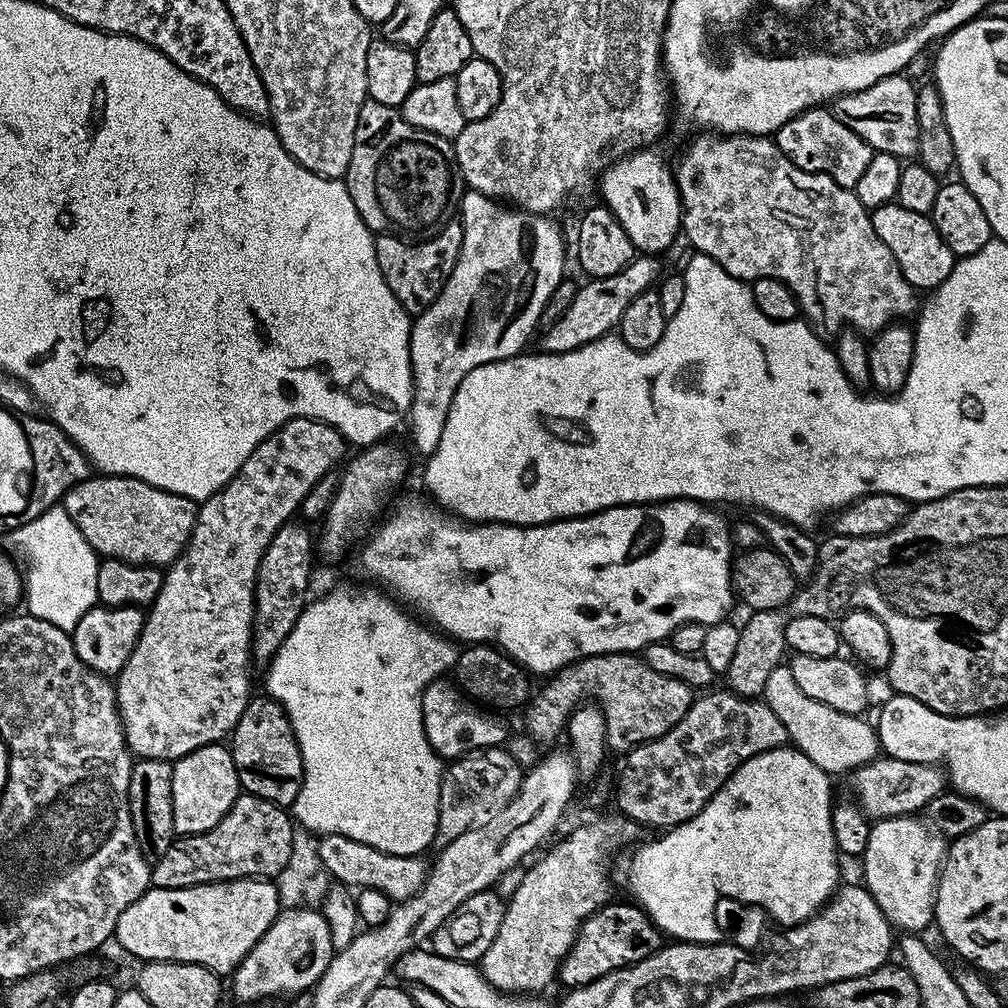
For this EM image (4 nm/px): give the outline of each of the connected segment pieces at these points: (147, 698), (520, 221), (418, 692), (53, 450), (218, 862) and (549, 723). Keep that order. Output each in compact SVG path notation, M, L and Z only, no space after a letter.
M303 416L297 420L291 420L281 426L277 432L270 434L242 462L242 470L222 490L214 493L209 500L199 505L196 513L196 525L192 536L180 557L164 572L162 590L158 598L147 609L144 617L144 629L140 631L138 642L126 662L126 666L115 677L116 709L120 712L120 721L124 727L124 740L128 744L128 751L133 757L142 760L167 760L175 762L186 754L198 750L207 744L223 741L235 728L238 718L242 718L242 710L248 705L250 691L248 692L248 664L252 660L252 615L256 609L256 575L258 566L262 562L262 554L266 554L266 546L270 546L270 538L278 534L278 530L297 515L302 498L310 494L310 486L322 478L322 474L333 471L341 463L340 455L346 449L346 441L331 424L324 424L321 420L310 420Z
M471 190L465 191L460 197L458 205L459 219L464 219L464 233L460 236L460 253L456 256L456 265L451 265L448 272L448 280L444 283L444 288L438 294L438 298L424 312L419 313L412 320L412 333L410 334L410 362L412 363L412 406L408 410L406 425L408 432L412 435L412 444L421 452L424 458L431 456L432 451L438 446L438 438L442 438L442 426L446 426L448 411L452 405L452 399L456 393L456 388L478 366L486 366L490 362L499 360L509 360L512 356L521 355L528 344L528 339L537 331L536 323L540 320L540 315L544 312L544 307L548 304L548 299L556 292L556 287L560 284L560 279L564 276L564 236L560 233L558 225L544 214L535 212L525 212L515 206L505 206L497 202L490 196L483 196L480 192Z
M336 588L332 592L332 596L324 596L321 600L313 599L300 615L300 623L294 626L294 630L286 638L286 642L282 642L282 646L276 651L276 656L267 665L268 688L266 688L266 692L284 708L284 713L292 724L304 763L304 781L300 787L298 798L291 806L295 823L320 836L338 834L346 838L354 838L354 842L366 842L366 846L374 846L378 850L388 852L391 856L420 856L428 847L431 849L434 844L433 840L438 826L442 773L441 757L437 756L424 733L422 696L426 686L441 679L447 673L444 672L447 668L448 671L455 669L458 648L449 637L433 630L427 623L421 622L411 615L403 616L399 612L401 609L397 603L383 591L380 592L360 588Z
M28 414L23 417L22 423L26 442L30 442L32 490L28 493L28 499L32 502L32 508L26 508L28 509L28 516L19 512L14 517L17 525L30 522L46 510L57 507L73 486L89 479L94 472L92 463L84 457L80 447L53 420L40 414Z
M241 794L230 806L230 810L222 818L222 822L218 822L218 826L193 836L182 836L172 841L172 845L166 850L166 854L162 854L151 865L151 887L186 888L229 880L276 878L290 860L293 825L293 819L285 809L257 796Z
M631 652L584 656L557 670L545 684L548 685L526 704L528 713L524 716L524 728L532 735L534 743L552 744L559 736L561 739L573 712L585 702L595 702L604 711L604 724L608 727L607 747L619 754L626 754L631 748L678 726L694 699L694 689L690 686L678 682L678 678L666 678L666 674L650 670L643 658Z

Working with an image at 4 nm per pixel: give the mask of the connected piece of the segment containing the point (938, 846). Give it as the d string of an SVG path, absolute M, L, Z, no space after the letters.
M915 815L891 816L872 824L870 842L866 842L866 850L862 857L864 863L862 884L868 889L874 902L878 902L882 914L893 929L901 933L920 934L924 932L922 930L927 924L933 923L936 910L936 881L940 875L940 865L944 862L945 851L945 837L937 834L923 819Z

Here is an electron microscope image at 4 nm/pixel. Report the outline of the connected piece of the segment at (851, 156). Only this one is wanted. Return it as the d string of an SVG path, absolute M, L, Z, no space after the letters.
M824 106L807 108L805 112L790 118L790 122L777 130L774 139L778 150L782 150L794 166L807 172L824 172L843 188L855 189L873 154L872 147L866 141L858 138L850 126L842 126L842 122L838 122L838 118L834 118Z

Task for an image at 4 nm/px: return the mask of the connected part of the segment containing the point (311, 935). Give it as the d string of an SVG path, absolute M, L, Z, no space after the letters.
M285 908L233 971L232 992L240 1002L256 1002L284 992L290 996L305 993L315 987L335 953L330 928L321 911Z

